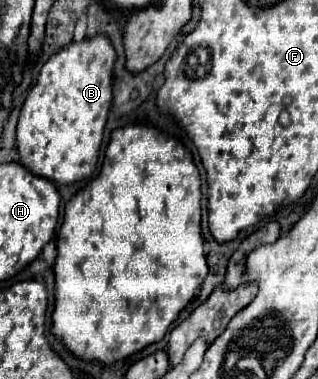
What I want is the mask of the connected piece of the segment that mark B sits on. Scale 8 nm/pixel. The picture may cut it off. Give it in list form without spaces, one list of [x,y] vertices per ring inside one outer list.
[[[100,35],[82,43],[70,43],[70,47],[60,49],[42,65],[36,87],[32,87],[22,105],[16,127],[20,163],[30,173],[58,185],[70,185],[94,173],[112,105],[114,61],[114,47]]]

